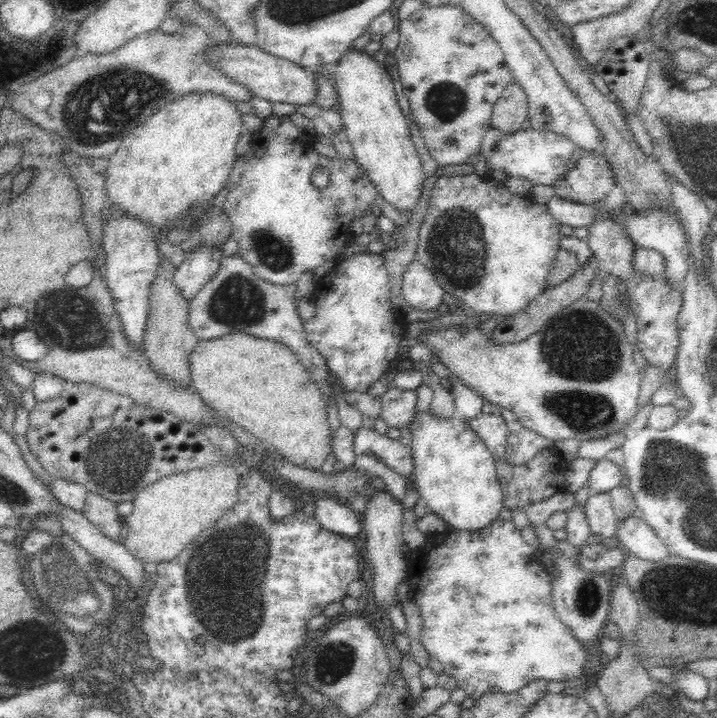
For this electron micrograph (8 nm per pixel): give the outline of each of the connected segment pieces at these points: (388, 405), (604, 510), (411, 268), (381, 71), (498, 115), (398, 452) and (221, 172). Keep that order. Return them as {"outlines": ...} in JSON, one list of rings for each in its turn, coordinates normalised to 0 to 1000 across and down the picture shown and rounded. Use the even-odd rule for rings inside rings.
{"outlines":[[[[548,538],[533,554],[530,582],[536,584],[543,595],[558,597],[576,585],[580,558],[580,542],[569,545]]],[[[849,687],[821,691],[815,709],[824,744],[840,745],[842,749],[854,749],[861,744],[862,728]]],[[[582,362],[566,373],[559,404],[566,422],[586,433],[609,430],[618,422],[621,409],[605,382]]],[[[485,67],[469,84],[469,96],[464,109],[470,117],[473,131],[473,155],[477,163],[485,195],[495,214],[495,223],[506,233],[512,247],[522,255],[529,272],[558,295],[575,295],[586,279],[591,259],[593,244],[589,238],[586,219],[572,191],[572,181],[566,163],[555,148],[550,131],[548,110],[541,103],[536,89],[520,82],[520,77],[508,74],[508,70]]],[[[714,114],[688,148],[683,173],[697,184],[714,187],[728,180],[735,159],[735,131],[721,114]]],[[[505,592],[494,600],[492,628],[495,635],[523,632],[538,649],[566,666],[576,660],[575,625],[540,604],[527,603],[523,596],[513,597]]],[[[297,128],[259,131],[187,178],[151,220],[149,284],[237,322],[273,281],[294,280],[319,251],[331,220],[328,203],[342,178],[324,141]]]]}

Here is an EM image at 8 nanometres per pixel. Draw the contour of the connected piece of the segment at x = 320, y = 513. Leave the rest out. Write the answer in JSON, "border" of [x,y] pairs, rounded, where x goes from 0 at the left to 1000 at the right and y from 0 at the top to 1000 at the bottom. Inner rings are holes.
{"border":[[[466,692],[449,694],[438,699],[437,719],[455,738],[492,749],[502,741],[502,721],[481,699]]]}

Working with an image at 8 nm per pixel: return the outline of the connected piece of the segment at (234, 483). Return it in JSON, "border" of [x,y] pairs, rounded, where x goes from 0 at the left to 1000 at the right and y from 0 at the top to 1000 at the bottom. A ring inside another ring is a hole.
{"border":[[[310,643],[245,659],[206,674],[190,687],[184,716],[174,721],[172,759],[201,786],[243,780],[273,747],[324,710],[332,699],[333,663],[326,649]]]}

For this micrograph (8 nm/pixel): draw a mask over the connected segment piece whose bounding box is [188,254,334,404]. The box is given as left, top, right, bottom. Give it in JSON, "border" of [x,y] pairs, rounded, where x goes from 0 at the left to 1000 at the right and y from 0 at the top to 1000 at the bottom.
{"border":[[[335,355],[317,357],[310,362],[301,383],[279,401],[269,421],[264,423],[262,454],[278,474],[293,474],[324,462],[342,462],[400,482],[416,497],[452,550],[455,563],[459,563],[466,557],[456,504],[430,476],[423,448],[411,430],[411,409],[413,394],[402,398],[371,394],[354,383],[351,373]]]}

